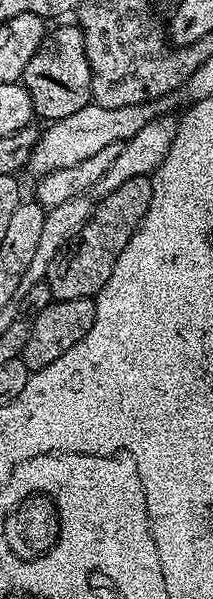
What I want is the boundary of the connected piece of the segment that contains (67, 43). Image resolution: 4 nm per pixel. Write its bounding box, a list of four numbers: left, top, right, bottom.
[20,23,92,122]

